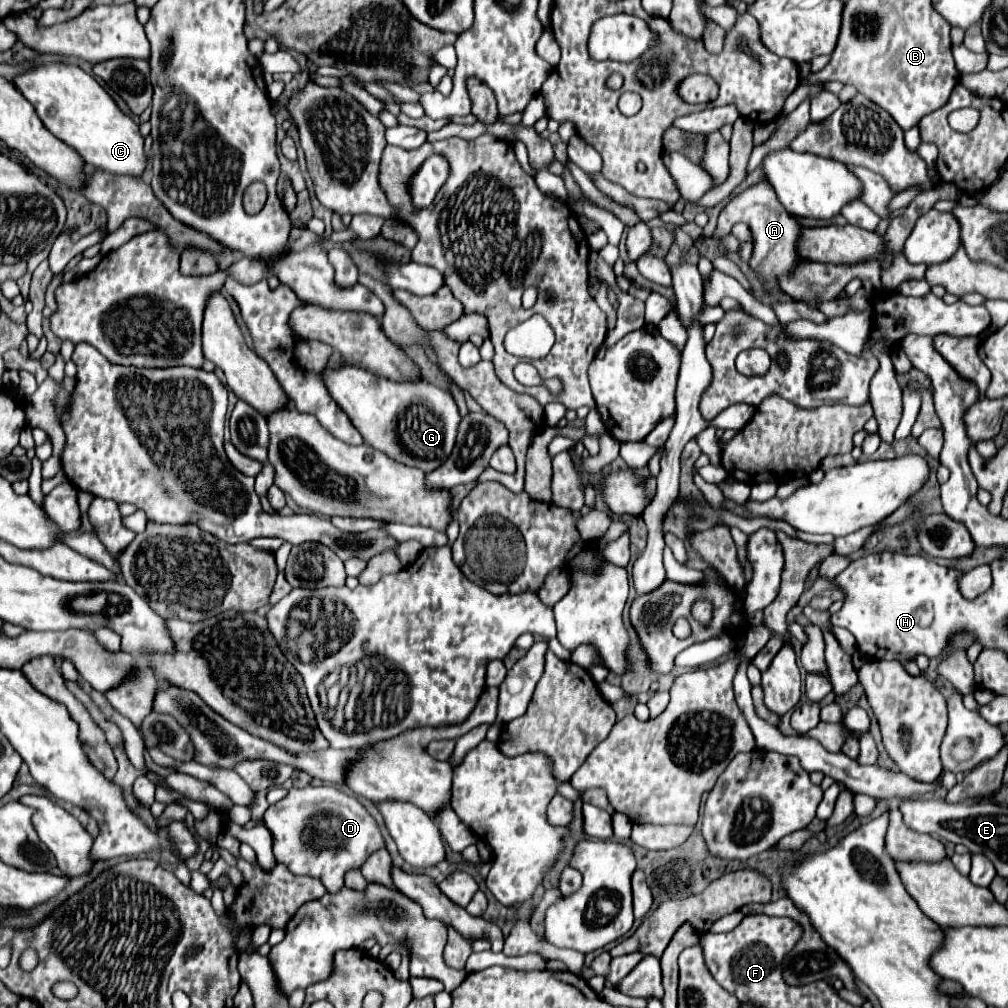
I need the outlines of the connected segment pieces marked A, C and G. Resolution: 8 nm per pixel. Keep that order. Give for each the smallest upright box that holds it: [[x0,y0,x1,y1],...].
[[712,179,802,289],[14,63,148,175],[324,367,462,473]]

